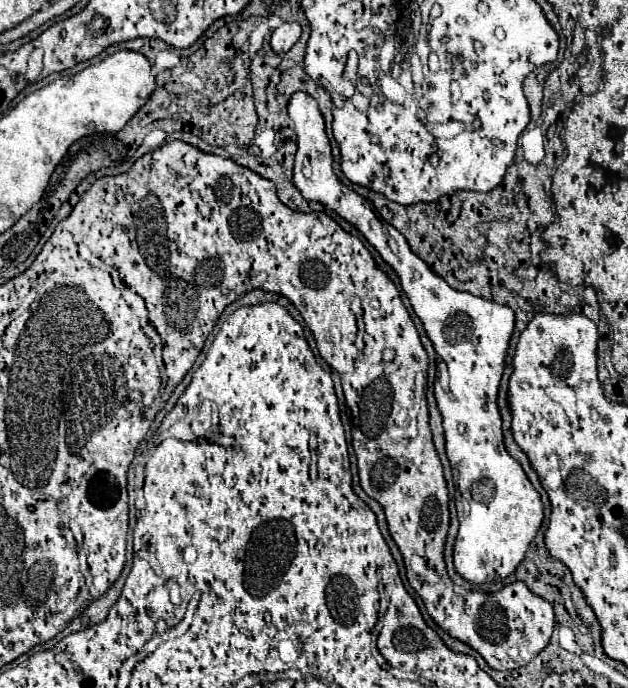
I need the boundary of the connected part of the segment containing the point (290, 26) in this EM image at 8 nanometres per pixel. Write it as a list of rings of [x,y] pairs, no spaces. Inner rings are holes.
[[[281,23],[281,27],[275,29],[271,37],[271,49],[277,55],[285,55],[297,43],[299,35],[301,35],[299,23]]]

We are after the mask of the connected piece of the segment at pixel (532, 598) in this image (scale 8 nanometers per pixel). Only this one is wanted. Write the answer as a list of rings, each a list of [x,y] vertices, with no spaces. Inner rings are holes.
[[[443,563],[439,565],[441,567],[437,567],[437,571],[441,581],[435,585],[433,593],[421,595],[421,599],[435,623],[451,637],[479,651],[491,669],[519,669],[547,647],[555,629],[553,607],[547,599],[529,591],[523,581],[515,581],[497,593],[471,591],[467,595],[457,595]]]

